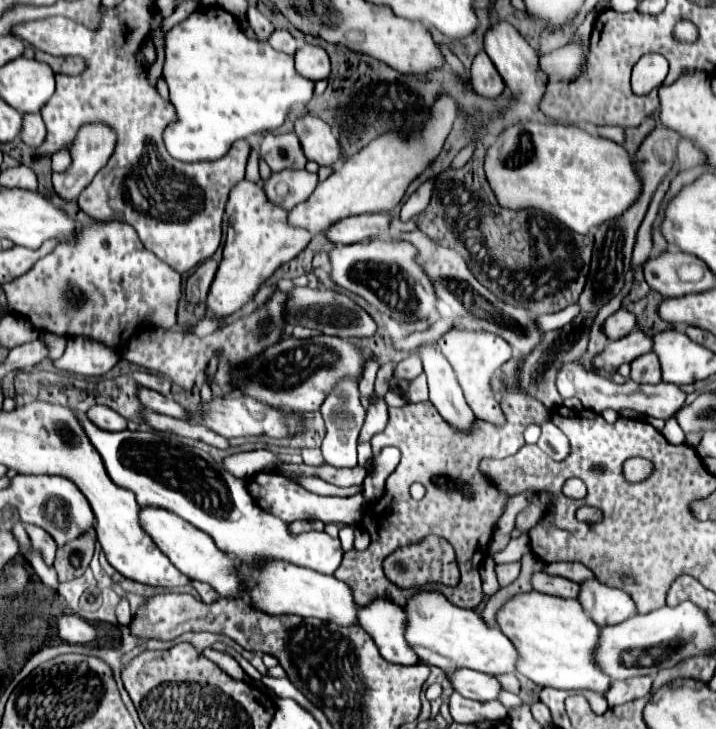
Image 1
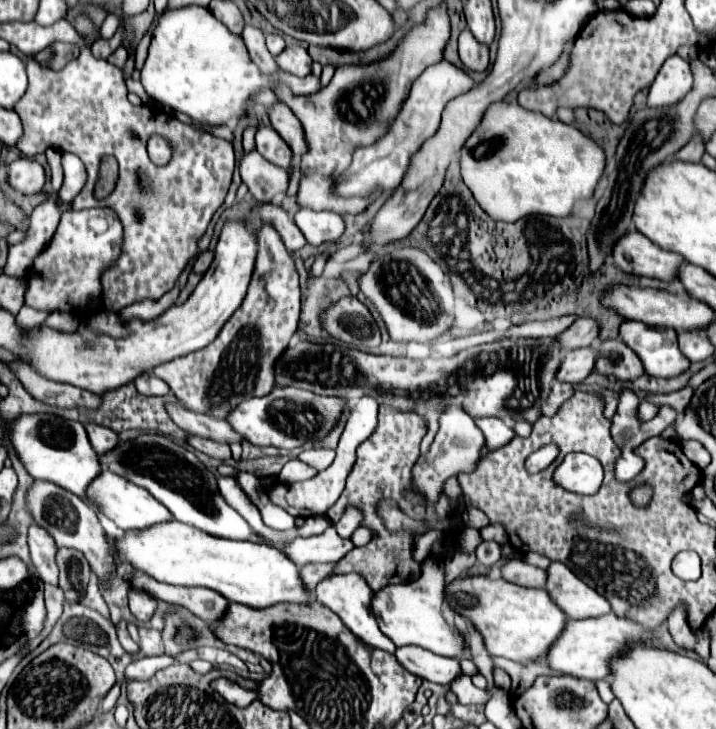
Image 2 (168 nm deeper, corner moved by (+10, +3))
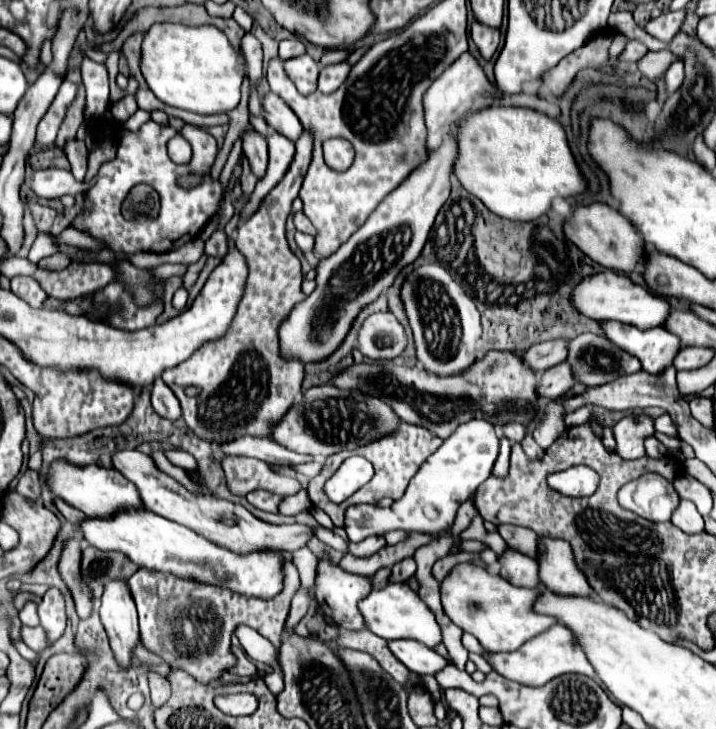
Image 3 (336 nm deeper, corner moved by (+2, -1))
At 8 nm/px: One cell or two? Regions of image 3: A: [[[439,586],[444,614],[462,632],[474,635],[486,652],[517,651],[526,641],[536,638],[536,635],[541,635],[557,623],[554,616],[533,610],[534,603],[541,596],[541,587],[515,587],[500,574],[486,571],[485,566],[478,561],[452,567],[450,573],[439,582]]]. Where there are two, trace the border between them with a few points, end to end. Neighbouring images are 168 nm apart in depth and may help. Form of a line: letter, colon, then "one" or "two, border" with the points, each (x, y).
A: one

